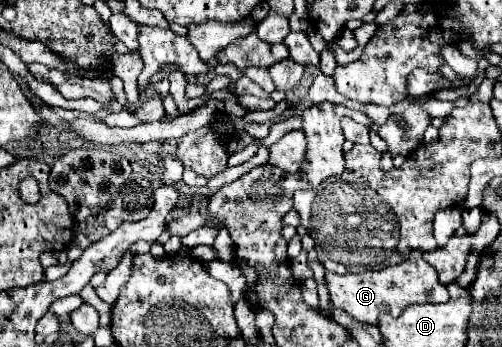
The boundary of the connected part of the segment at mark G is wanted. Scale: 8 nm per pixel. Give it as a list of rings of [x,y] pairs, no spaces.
[[[413,250],[409,258],[403,264],[389,266],[379,272],[363,272],[363,274],[333,274],[325,272],[325,284],[329,290],[329,300],[333,308],[347,312],[359,322],[367,322],[373,326],[379,326],[381,314],[391,314],[393,318],[401,316],[401,312],[411,304],[421,302],[445,302],[449,300],[447,288],[439,282],[437,272],[433,266],[429,266],[421,252]]]

